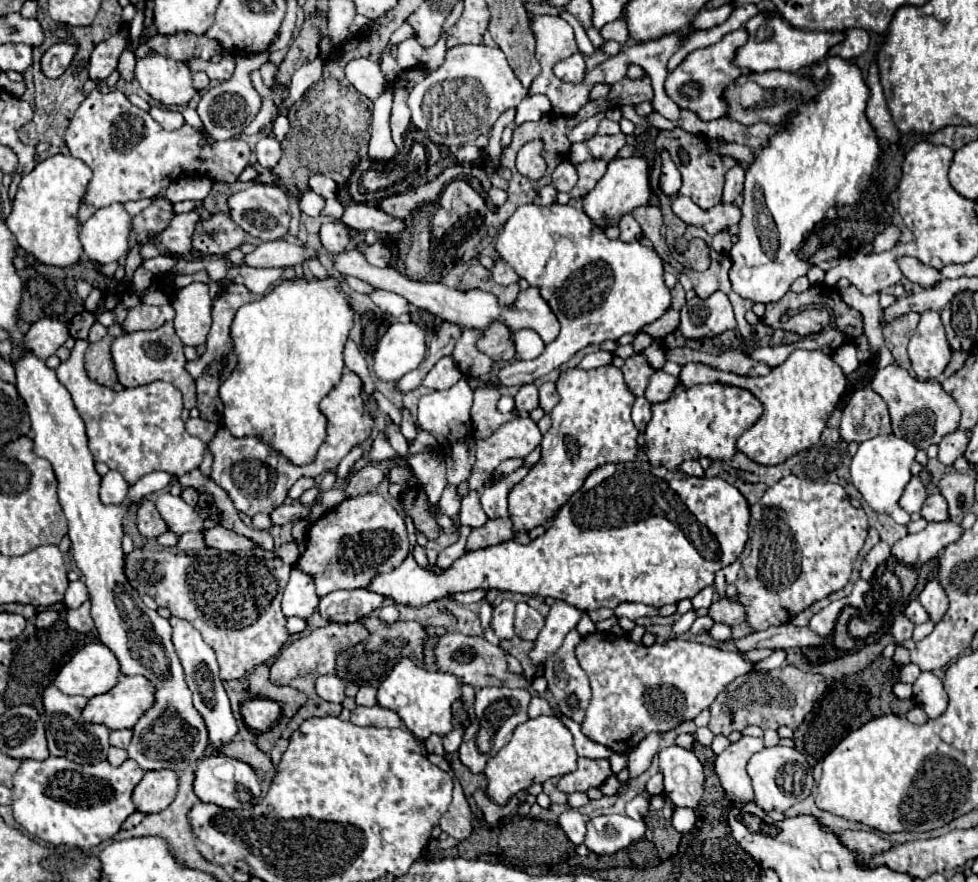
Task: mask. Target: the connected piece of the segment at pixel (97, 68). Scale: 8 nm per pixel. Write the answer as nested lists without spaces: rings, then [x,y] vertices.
[[[121,30],[117,34],[113,34],[111,38],[107,38],[105,42],[101,42],[89,60],[89,78],[99,86],[115,68],[117,68],[117,60],[121,56],[121,52],[127,48],[129,42],[129,34],[127,30]]]

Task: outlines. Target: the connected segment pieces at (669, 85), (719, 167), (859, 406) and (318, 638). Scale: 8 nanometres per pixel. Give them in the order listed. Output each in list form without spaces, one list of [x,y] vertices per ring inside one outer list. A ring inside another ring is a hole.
[[[739,28],[735,32],[725,34],[717,44],[713,46],[705,46],[699,50],[693,50],[691,54],[687,54],[687,58],[667,76],[665,80],[665,92],[667,96],[685,110],[695,112],[701,120],[717,120],[723,118],[727,114],[727,104],[721,98],[721,92],[733,82],[737,80],[741,74],[749,74],[747,70],[741,70],[733,64],[735,58],[735,50],[739,46],[743,46],[747,42],[747,30]]]
[[[675,128],[675,130],[661,130],[655,138],[655,148],[657,150],[663,150],[667,148],[673,162],[677,164],[681,176],[683,176],[683,186],[679,190],[681,196],[689,196],[695,204],[699,204],[701,208],[713,208],[715,204],[721,202],[721,194],[723,194],[723,182],[725,182],[725,174],[737,166],[739,162],[731,156],[725,156],[725,154],[717,154],[709,148],[709,140],[707,138],[701,138],[701,136],[695,136],[695,134],[689,134],[681,128]],[[685,150],[689,154],[689,164],[681,164],[681,158],[679,158],[679,152]]]
[[[869,386],[857,390],[843,408],[839,434],[843,442],[865,442],[879,434],[891,434],[889,410],[883,398]]]
[[[329,622],[327,626],[321,626],[321,628],[315,628],[311,634],[307,636],[301,636],[299,640],[291,642],[289,646],[285,646],[279,656],[275,658],[273,666],[269,668],[269,680],[273,680],[273,684],[277,686],[293,686],[297,690],[301,690],[303,694],[307,694],[307,702],[299,708],[299,712],[289,720],[287,728],[283,730],[283,738],[289,738],[303,720],[311,718],[311,716],[339,716],[341,714],[341,704],[331,704],[331,702],[325,702],[317,696],[315,692],[315,680],[317,676],[323,676],[323,674],[331,674],[335,670],[335,658],[339,652],[359,644],[361,640],[365,640],[369,636],[369,632],[359,624],[337,624],[337,622]]]

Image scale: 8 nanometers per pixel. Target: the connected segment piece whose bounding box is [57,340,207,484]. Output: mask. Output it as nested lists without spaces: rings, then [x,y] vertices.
[[[75,340],[69,360],[61,362],[57,368],[57,378],[69,390],[71,400],[85,422],[93,458],[97,462],[105,462],[111,470],[121,472],[127,484],[135,484],[141,476],[155,470],[181,476],[199,468],[207,446],[185,430],[181,420],[181,392],[169,382],[151,382],[137,388],[125,388],[123,392],[113,392],[85,376],[83,354],[87,346],[89,340]]]

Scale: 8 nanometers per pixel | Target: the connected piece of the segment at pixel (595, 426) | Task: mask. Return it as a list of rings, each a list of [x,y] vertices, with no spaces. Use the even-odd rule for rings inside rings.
[[[599,366],[597,370],[579,370],[569,368],[561,372],[557,380],[557,392],[559,392],[559,404],[551,410],[551,428],[547,434],[543,434],[541,442],[541,460],[537,466],[533,466],[527,476],[515,484],[509,490],[509,518],[513,522],[513,532],[529,532],[535,526],[543,526],[551,520],[551,516],[575,494],[581,484],[585,482],[585,476],[593,472],[595,468],[603,464],[625,464],[637,460],[639,444],[637,444],[637,428],[631,422],[631,406],[635,402],[635,396],[627,390],[623,382],[623,374],[615,366]]]

